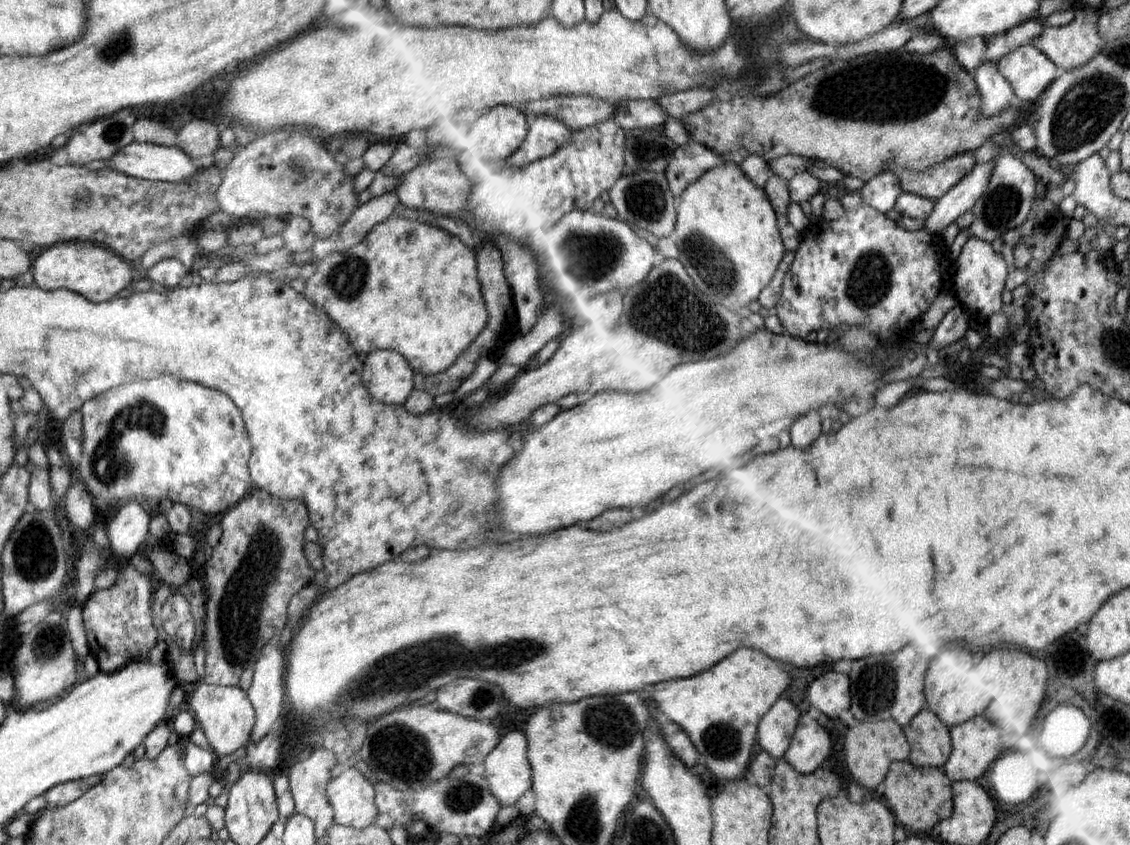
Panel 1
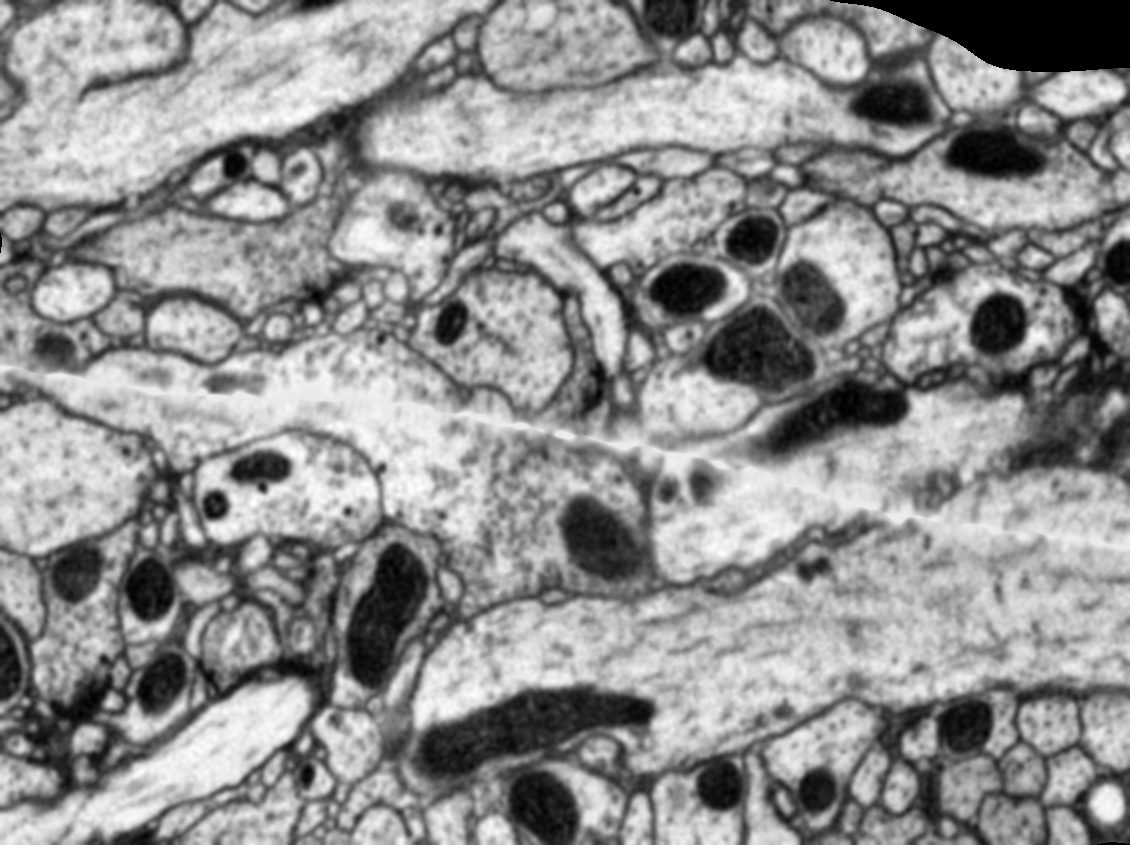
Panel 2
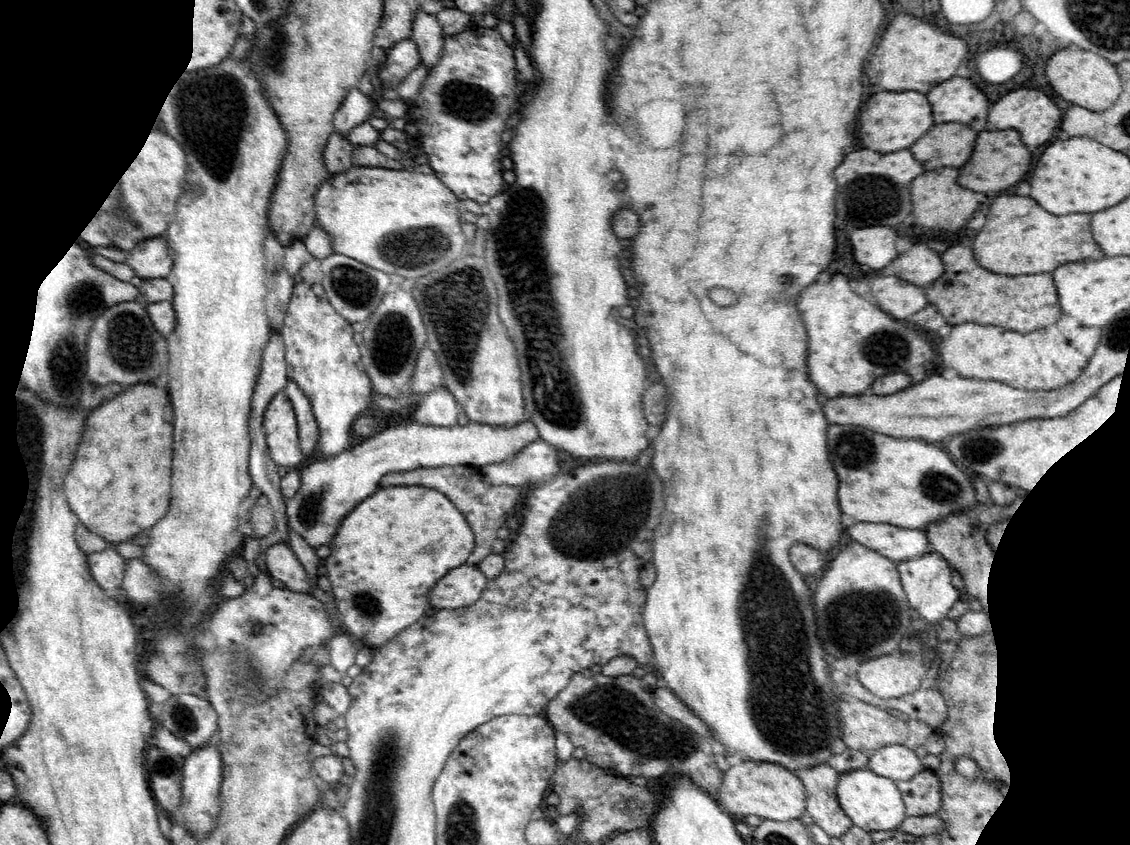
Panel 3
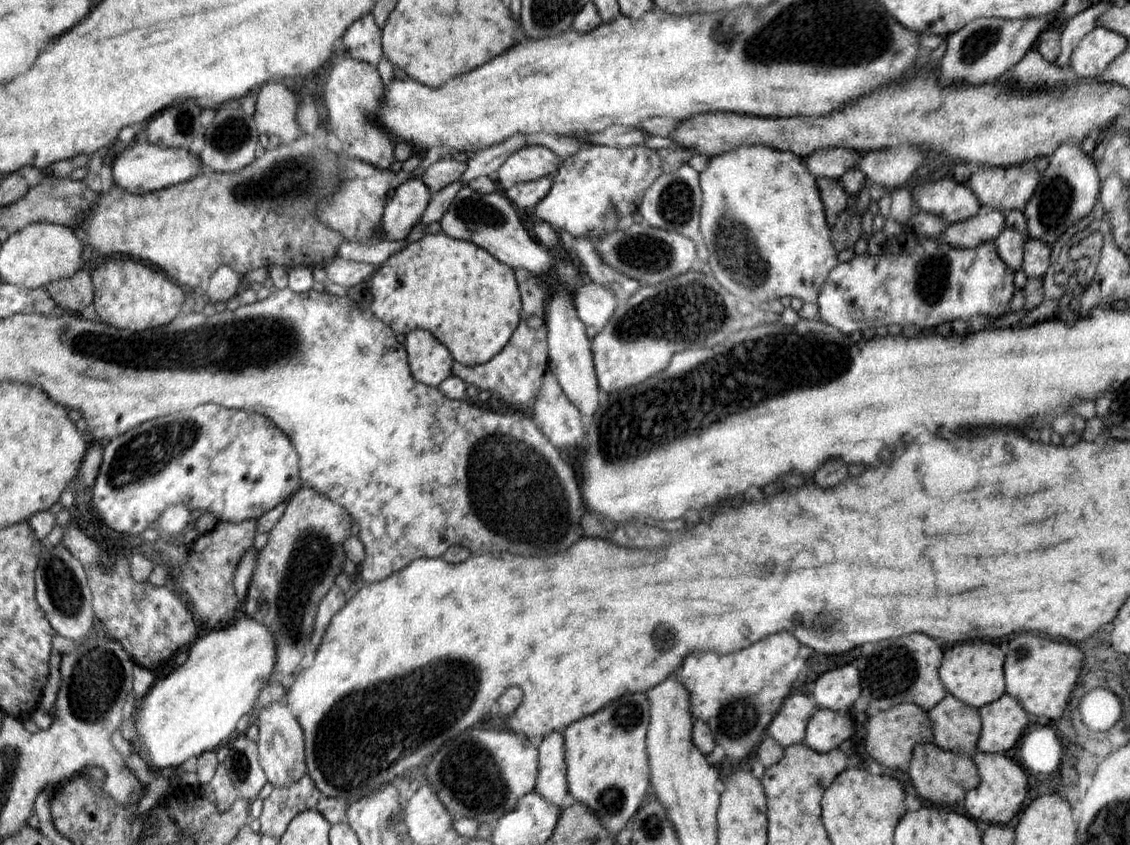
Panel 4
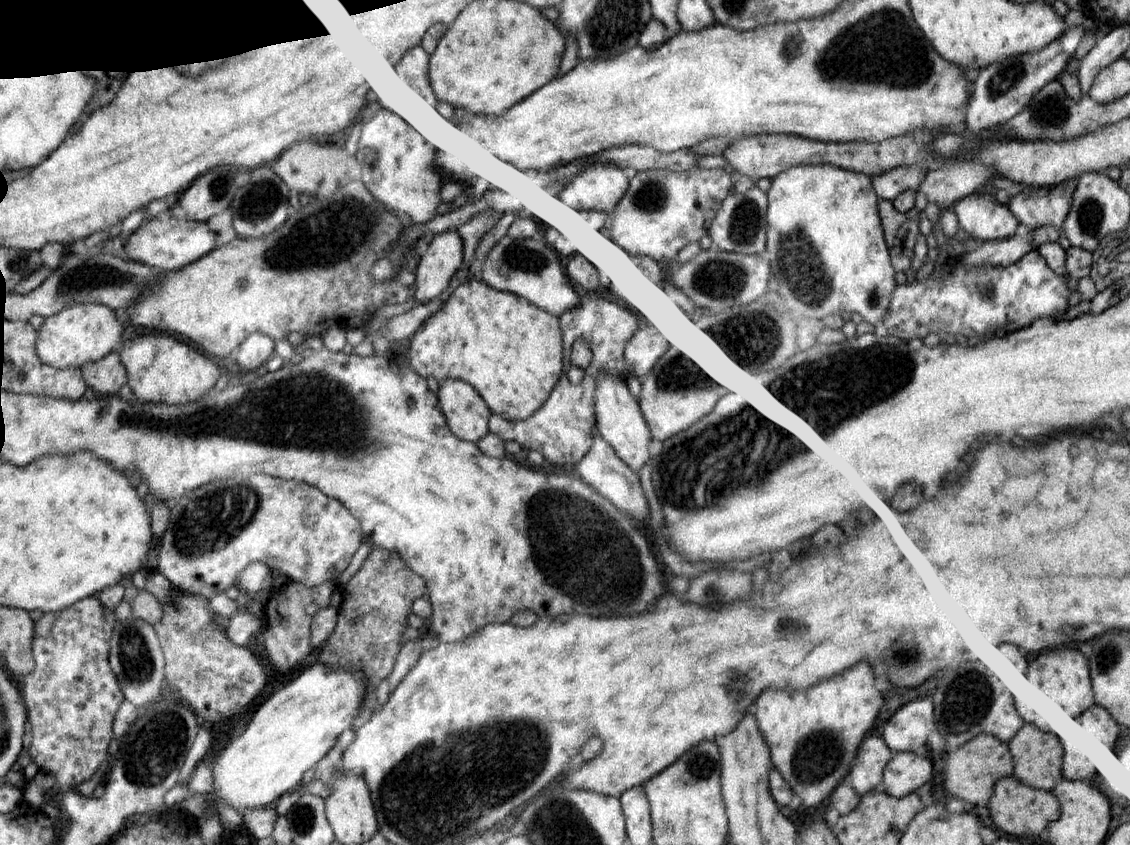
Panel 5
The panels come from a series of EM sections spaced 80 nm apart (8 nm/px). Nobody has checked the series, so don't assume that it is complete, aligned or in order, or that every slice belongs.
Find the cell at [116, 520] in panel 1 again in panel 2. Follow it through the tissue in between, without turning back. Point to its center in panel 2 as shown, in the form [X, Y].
[257, 553]

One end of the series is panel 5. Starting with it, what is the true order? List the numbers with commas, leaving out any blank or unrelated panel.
5, 4, 3, 2, 1

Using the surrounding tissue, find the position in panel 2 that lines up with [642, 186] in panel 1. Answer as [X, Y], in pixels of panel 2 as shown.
[749, 224]

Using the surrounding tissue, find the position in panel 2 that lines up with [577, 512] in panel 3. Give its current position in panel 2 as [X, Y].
[605, 516]

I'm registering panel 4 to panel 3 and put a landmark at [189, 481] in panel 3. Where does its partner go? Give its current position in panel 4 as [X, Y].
[454, 92]

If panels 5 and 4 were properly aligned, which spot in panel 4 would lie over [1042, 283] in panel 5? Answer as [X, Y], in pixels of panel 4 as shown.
[997, 280]

